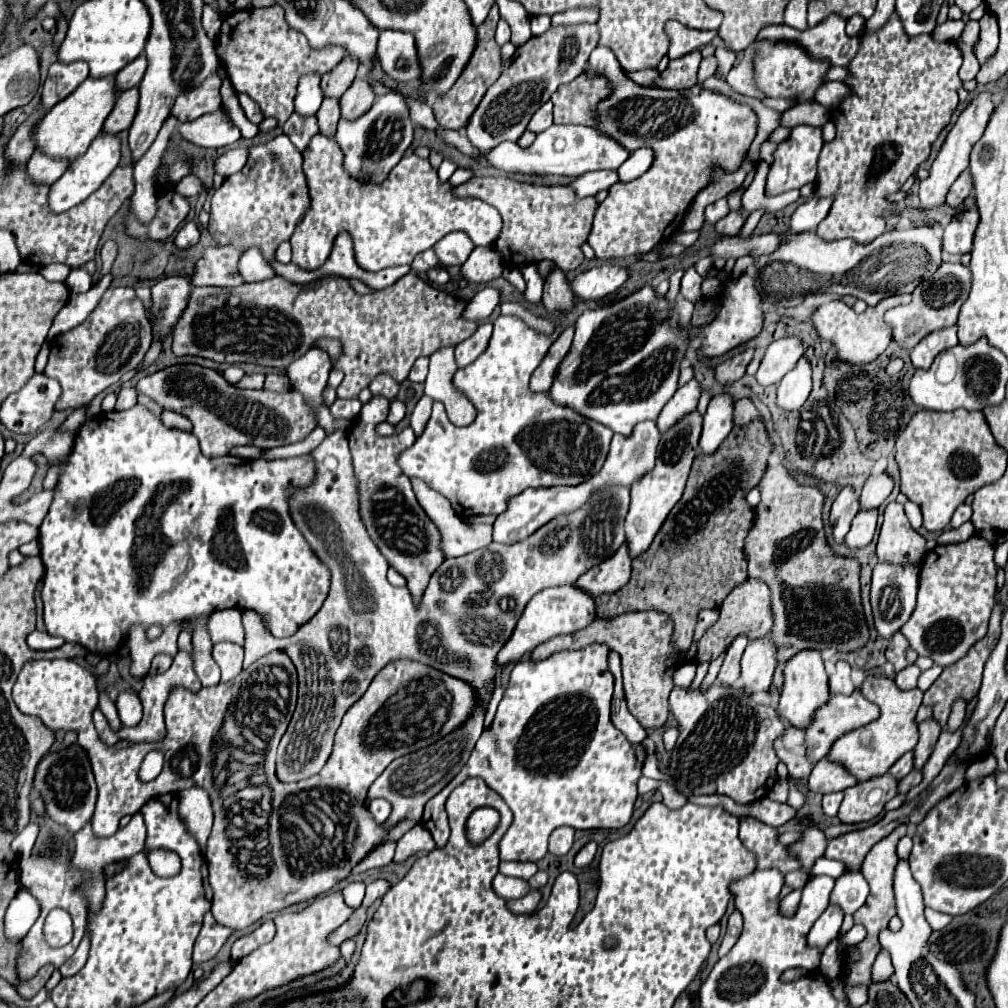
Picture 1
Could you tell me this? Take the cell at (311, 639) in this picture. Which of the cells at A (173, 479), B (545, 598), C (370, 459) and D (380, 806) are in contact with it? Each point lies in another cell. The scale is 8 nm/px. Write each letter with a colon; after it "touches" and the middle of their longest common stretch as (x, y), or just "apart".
A: touches (313, 551)
B: touches (522, 613)
C: touches (360, 506)
D: touches (389, 803)

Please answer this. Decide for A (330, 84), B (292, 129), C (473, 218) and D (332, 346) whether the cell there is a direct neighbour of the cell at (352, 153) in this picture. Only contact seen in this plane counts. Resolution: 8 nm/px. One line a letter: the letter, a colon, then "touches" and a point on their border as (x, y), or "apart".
A: apart
B: apart
C: touches (359, 178)
D: apart

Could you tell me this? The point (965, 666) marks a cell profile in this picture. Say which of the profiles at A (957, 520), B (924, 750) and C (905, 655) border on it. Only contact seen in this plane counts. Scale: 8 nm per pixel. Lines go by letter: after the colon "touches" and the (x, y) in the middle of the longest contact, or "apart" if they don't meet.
A: apart
B: touches (938, 722)
C: apart

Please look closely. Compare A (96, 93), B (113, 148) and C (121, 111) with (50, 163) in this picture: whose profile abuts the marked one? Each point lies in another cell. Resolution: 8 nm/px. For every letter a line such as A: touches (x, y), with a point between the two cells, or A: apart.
A: touches (51, 155)
B: touches (61, 174)
C: apart

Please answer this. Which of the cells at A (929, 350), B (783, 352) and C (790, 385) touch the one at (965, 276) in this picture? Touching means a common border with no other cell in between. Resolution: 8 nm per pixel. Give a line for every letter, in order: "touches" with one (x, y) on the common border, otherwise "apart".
A: touches (930, 333)
B: apart
C: apart

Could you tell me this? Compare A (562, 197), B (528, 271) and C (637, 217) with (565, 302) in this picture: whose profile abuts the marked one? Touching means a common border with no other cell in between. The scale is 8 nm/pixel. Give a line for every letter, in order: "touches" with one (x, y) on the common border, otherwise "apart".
A: touches (559, 267)
B: touches (542, 289)
C: apart

